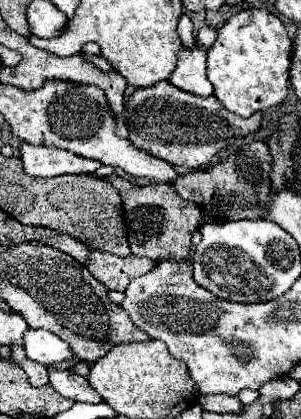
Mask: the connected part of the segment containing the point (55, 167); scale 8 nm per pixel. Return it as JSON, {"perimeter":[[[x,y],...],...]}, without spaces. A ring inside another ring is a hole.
{"perimeter":[[[20,145],[24,171],[34,177],[56,177],[66,173],[88,173],[92,175],[102,163],[94,159],[84,159],[80,155],[72,155],[60,147],[44,147],[44,145]]]}

